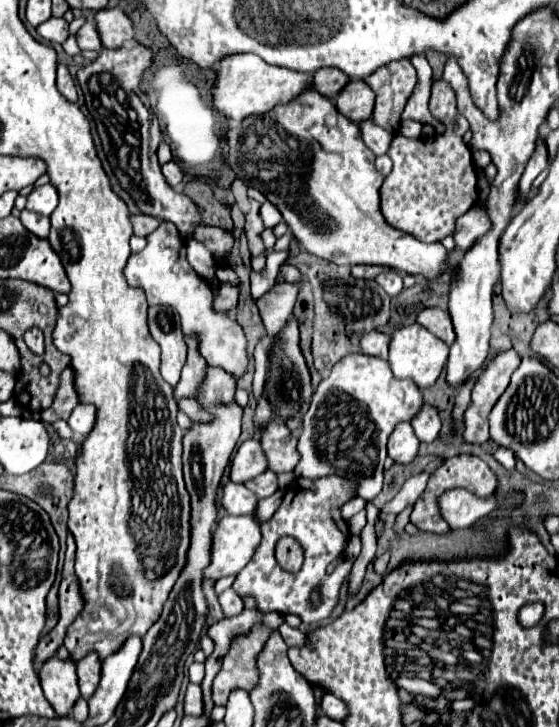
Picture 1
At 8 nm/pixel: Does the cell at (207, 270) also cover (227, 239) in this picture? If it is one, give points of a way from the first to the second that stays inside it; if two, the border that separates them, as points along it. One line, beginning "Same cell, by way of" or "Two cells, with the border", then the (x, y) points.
Two cells, with the border (194, 239), (196, 239), (196, 241), (202, 242), (212, 252), (212, 255), (214, 255), (214, 257), (218, 259)

